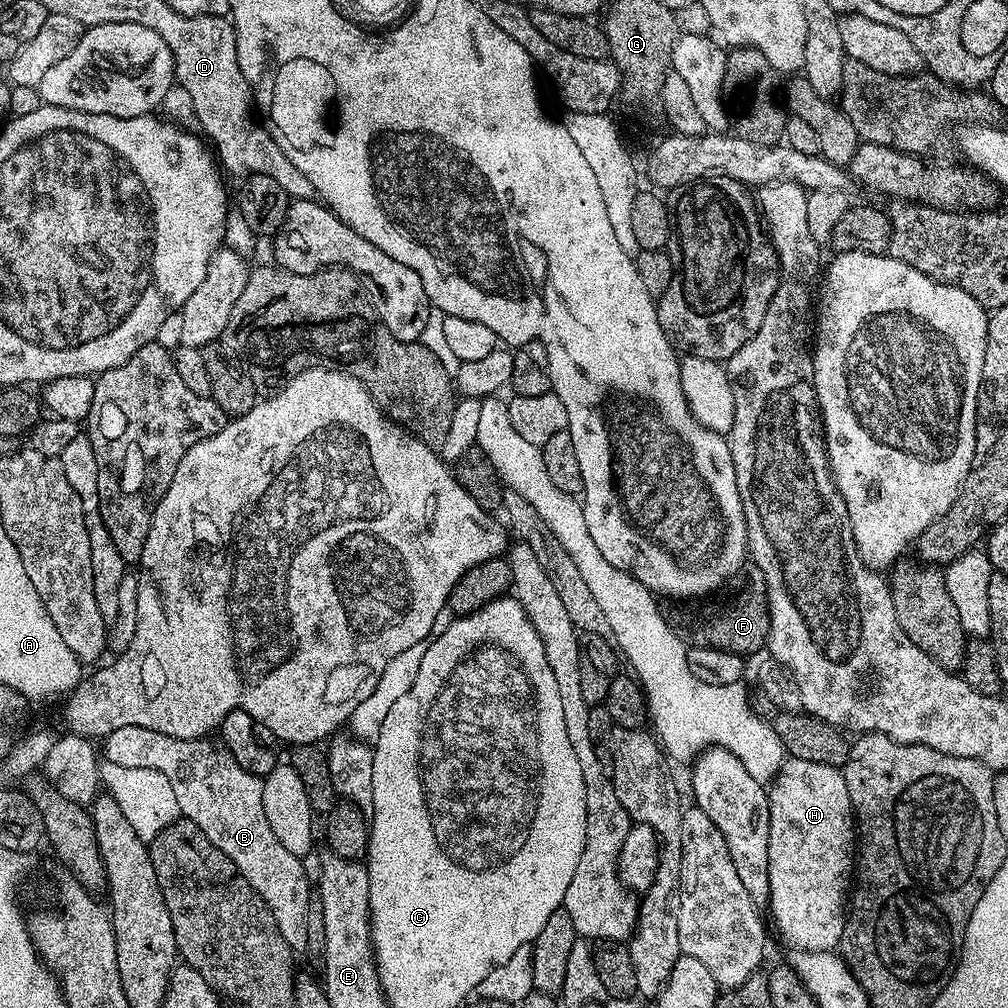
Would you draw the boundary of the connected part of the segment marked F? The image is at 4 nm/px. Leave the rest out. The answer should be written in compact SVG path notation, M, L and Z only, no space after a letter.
M749 571L748 589L737 594L725 604L716 604L709 612L696 616L692 620L692 641L698 647L717 648L720 651L734 652L740 657L748 658L751 652L765 647L768 642L768 595L766 582L762 574Z

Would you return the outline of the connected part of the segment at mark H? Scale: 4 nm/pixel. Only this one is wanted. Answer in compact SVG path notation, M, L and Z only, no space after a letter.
M787 757L768 790L768 910L777 930L799 951L827 952L839 947L856 857L855 816L843 771L825 763Z

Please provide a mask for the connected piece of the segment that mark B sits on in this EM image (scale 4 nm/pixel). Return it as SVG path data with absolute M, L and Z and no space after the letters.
M121 726L119 730L103 737L102 756L104 760L114 762L118 766L138 766L149 768L158 774L166 774L166 779L178 798L181 817L194 822L194 826L198 826L198 830L202 830L202 834L206 834L206 838L210 838L210 842L214 842L214 846L218 846L218 850L222 850L222 854L226 854L226 858L234 862L242 878L250 882L250 886L262 898L262 902L266 902L270 914L274 914L274 922L278 922L278 934L286 938L286 946L290 946L296 954L305 951L307 903L313 889L308 886L305 861L290 854L290 850L286 850L286 846L282 846L282 842L274 838L274 830L270 830L270 822L266 822L266 810L262 806L264 782L261 777L238 766L238 762L219 739L175 740L170 738L170 734L146 730L146 726Z

